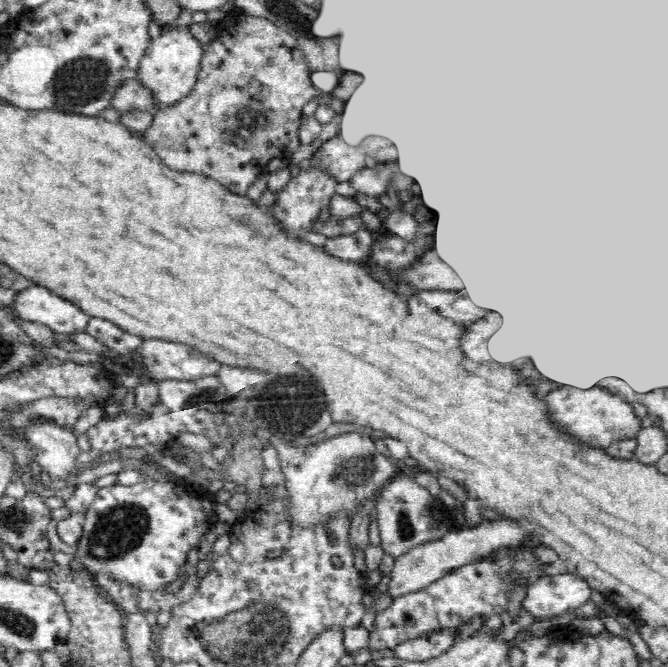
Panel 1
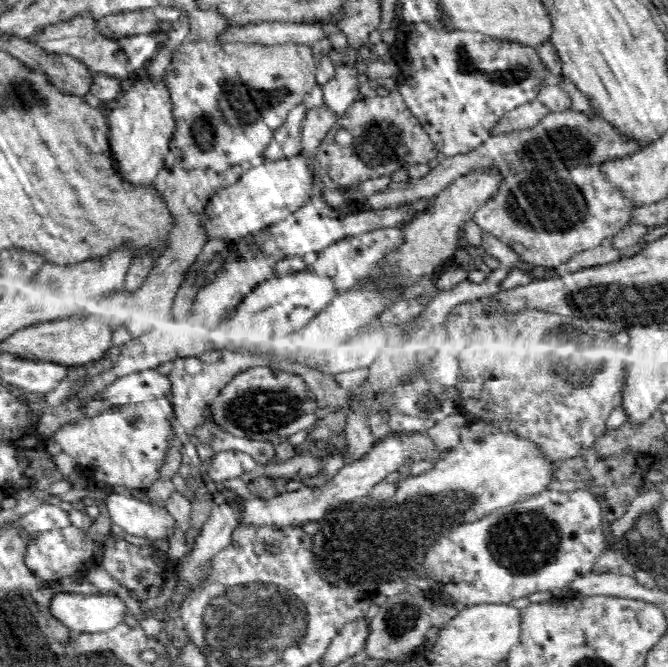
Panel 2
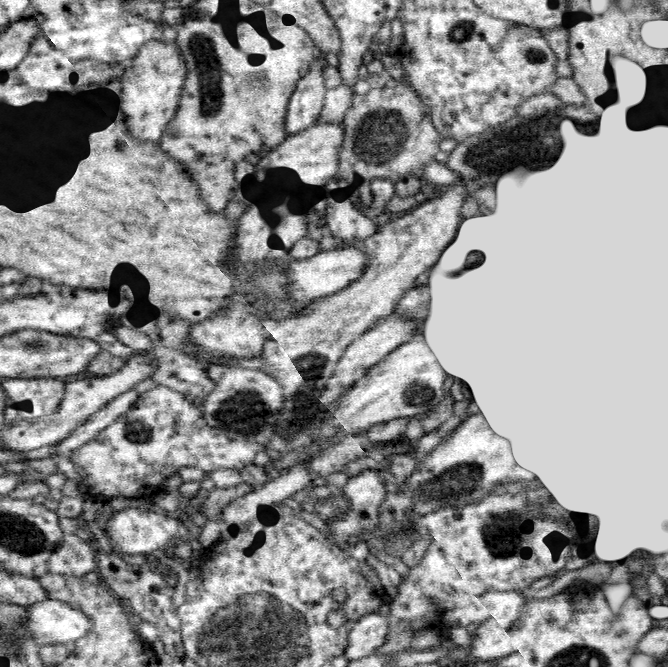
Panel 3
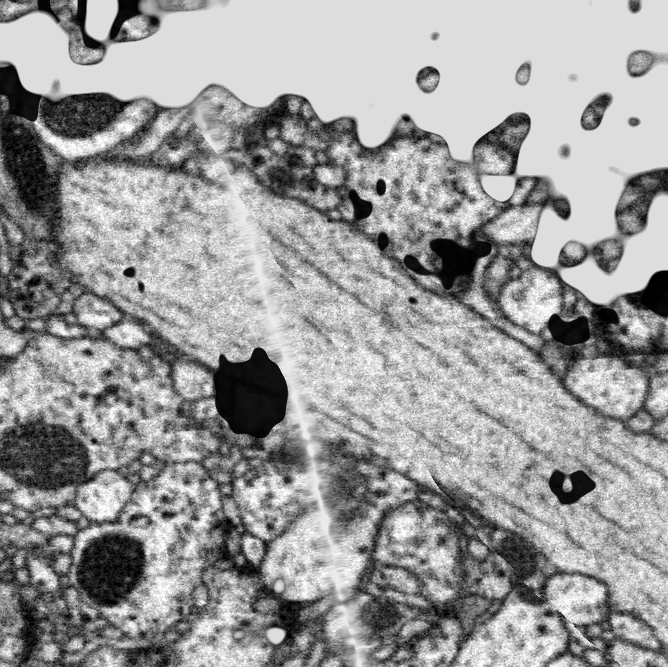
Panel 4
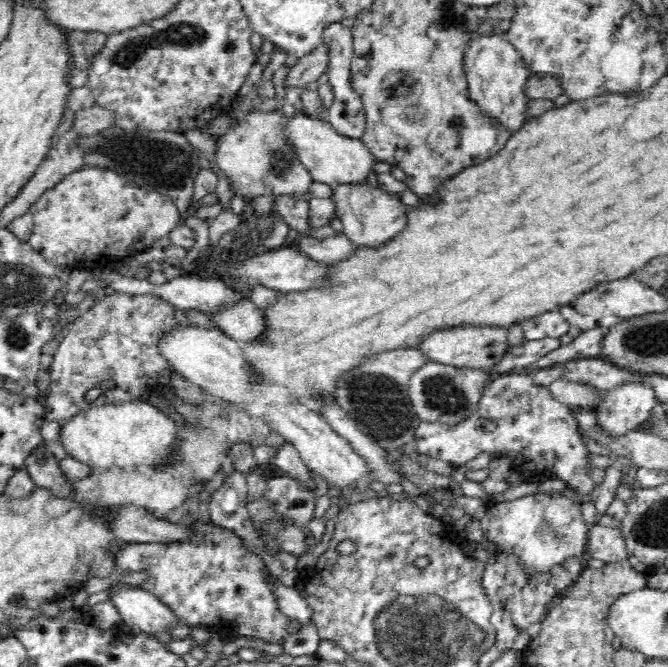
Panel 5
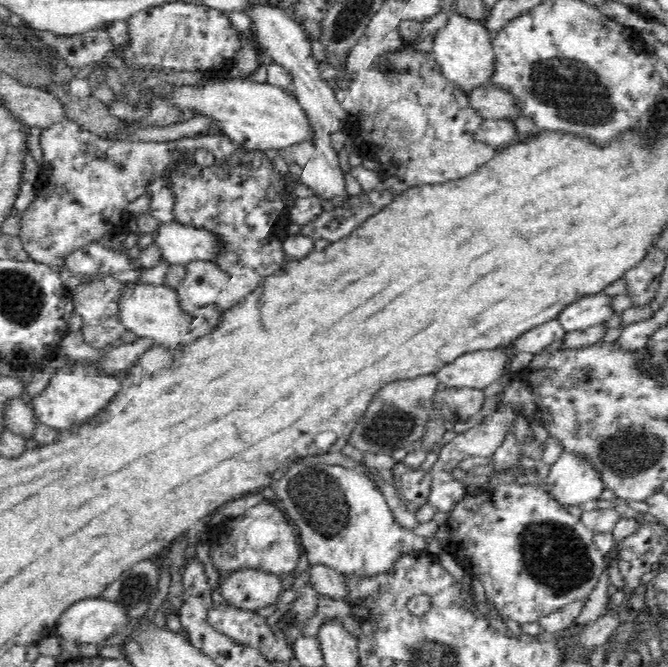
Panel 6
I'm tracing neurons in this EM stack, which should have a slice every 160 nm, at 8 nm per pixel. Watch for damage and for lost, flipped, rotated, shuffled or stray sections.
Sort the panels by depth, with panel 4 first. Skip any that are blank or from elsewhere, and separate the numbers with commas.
4, 6, 1, 5, 3, 2

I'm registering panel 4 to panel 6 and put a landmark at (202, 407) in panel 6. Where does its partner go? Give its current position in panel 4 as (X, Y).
(445, 376)

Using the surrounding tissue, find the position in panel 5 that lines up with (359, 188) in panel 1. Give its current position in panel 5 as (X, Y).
(296, 181)

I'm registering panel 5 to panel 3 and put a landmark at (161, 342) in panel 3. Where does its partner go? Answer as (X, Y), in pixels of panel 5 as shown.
(513, 332)

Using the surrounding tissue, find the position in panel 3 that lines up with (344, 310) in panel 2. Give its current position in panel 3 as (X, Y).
(343, 301)

